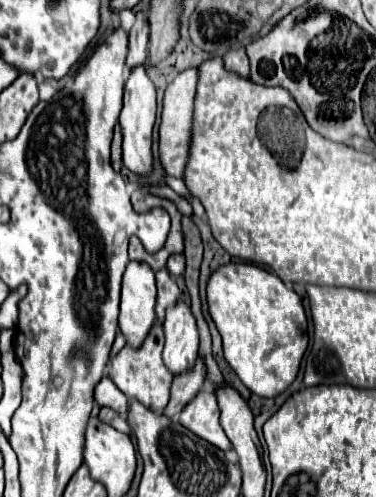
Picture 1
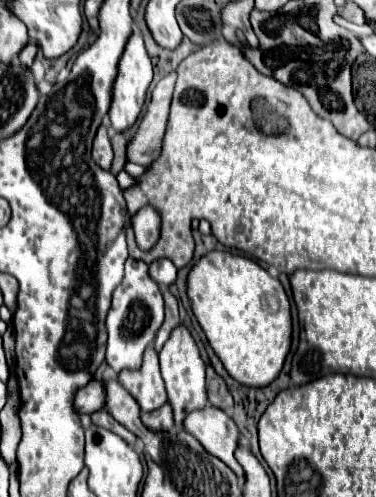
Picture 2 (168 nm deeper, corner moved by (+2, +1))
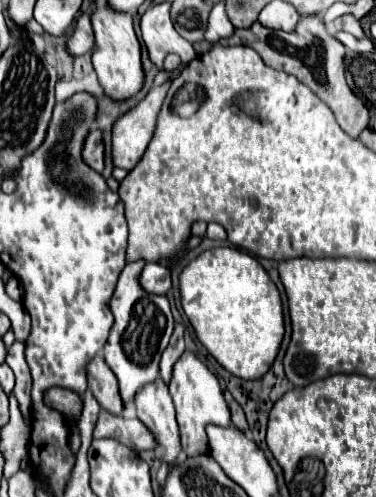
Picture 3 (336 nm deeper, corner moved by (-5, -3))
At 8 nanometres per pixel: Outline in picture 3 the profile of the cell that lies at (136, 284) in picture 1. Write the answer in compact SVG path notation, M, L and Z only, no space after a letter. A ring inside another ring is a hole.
M144 260L126 264L126 268L118 278L116 290L108 302L110 312L114 314L114 326L104 344L104 360L118 378L118 388L124 404L132 402L142 386L158 378L160 356L168 346L168 340L174 328L174 318L170 312L168 298L148 294L140 288L140 284L136 284L136 276L142 272L144 264L146 264Z

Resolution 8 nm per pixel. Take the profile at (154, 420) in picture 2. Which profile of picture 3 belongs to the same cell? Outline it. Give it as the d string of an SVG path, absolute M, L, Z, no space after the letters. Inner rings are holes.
M133 401L129 403L129 413L123 416L102 410L94 428L94 438L112 438L136 452L154 450L156 442L152 440L152 434L148 434L148 428L144 428L135 416L133 404Z

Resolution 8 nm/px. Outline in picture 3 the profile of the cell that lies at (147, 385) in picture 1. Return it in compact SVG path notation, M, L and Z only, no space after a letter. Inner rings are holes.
M164 380L144 386L136 396L136 414L140 422L152 432L156 444L164 448L162 462L172 466L180 454L180 430L174 414L174 404Z

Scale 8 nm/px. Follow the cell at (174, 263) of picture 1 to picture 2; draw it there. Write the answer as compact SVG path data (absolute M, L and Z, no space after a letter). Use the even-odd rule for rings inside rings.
M161 258L161 260L153 262L153 264L149 266L149 270L151 270L153 280L155 280L161 288L167 288L167 286L173 284L175 278L177 278L177 268L175 268L173 262L167 260L167 258Z

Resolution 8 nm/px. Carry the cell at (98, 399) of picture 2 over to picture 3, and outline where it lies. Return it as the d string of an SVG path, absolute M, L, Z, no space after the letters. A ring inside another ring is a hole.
M48 388L44 392L44 404L74 420L78 420L82 412L82 398L68 388Z

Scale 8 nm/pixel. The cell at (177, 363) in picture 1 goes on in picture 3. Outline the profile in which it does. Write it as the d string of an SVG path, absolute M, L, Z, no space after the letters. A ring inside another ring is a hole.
M188 350L180 356L180 360L174 366L174 374L172 374L172 382L170 382L170 396L176 406L176 418L180 424L182 448L184 448L186 456L200 456L200 454L210 452L208 436L204 432L204 428L208 424L216 424L222 428L232 426L230 408L224 400L218 378Z

